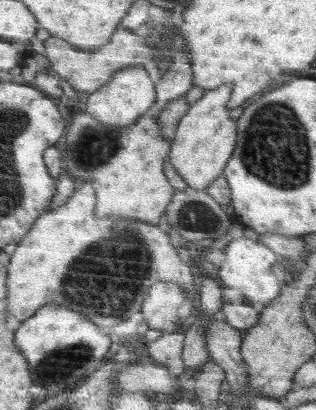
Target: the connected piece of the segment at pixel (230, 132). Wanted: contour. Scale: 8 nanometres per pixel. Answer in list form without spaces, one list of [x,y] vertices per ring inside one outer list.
[[[224,84],[206,92],[190,106],[177,125],[168,161],[187,185],[197,191],[204,191],[223,176],[223,170],[236,149],[238,121],[230,118],[227,108],[233,91],[232,84]]]

